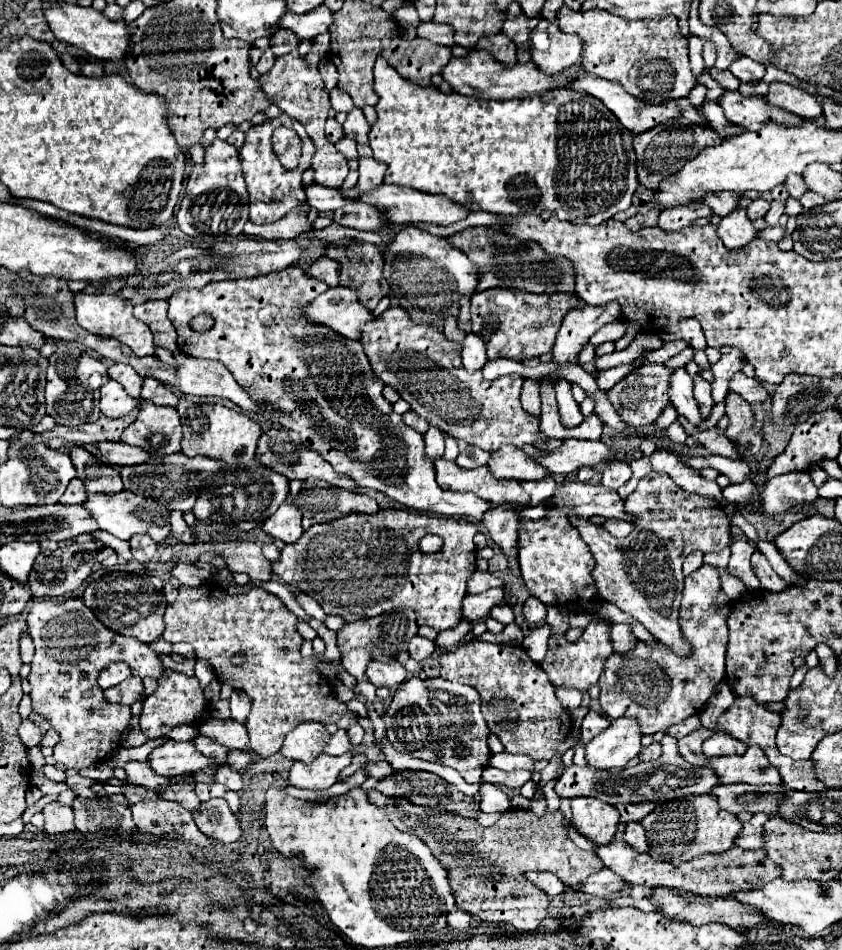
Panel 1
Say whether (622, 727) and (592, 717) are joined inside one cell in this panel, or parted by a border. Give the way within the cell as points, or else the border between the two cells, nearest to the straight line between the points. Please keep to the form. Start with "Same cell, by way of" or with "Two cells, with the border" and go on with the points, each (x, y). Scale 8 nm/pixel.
Two cells, with the border (586, 745), (595, 736), (598, 736), (609, 727), (610, 719)

